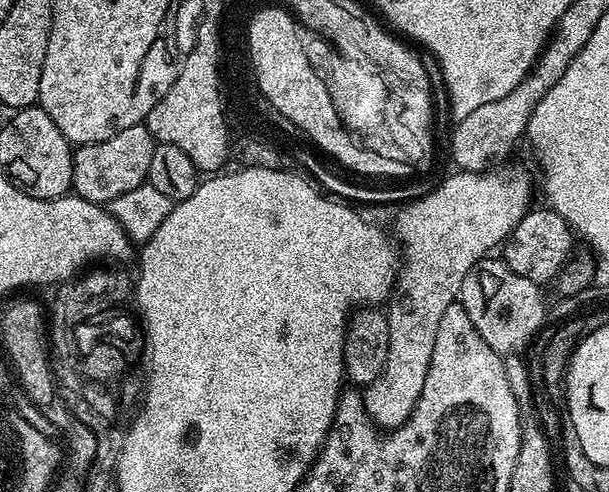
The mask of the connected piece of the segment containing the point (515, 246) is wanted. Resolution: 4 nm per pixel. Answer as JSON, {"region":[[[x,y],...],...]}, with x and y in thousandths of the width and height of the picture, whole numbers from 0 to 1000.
{"region":[[[888,419],[865,429],[864,439],[841,465],[821,518],[841,547],[841,555],[854,555],[854,563],[867,563],[880,577],[898,579],[897,575],[908,577],[915,569],[944,516],[946,478],[933,449],[920,441],[920,433],[913,433],[901,419]]]}

